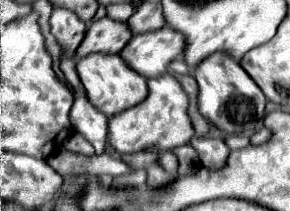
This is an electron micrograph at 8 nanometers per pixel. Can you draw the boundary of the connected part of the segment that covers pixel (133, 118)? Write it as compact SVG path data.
M167 74L161 78L147 80L147 86L149 86L149 94L143 102L129 108L127 112L109 118L107 142L117 154L135 154L137 150L153 150L153 152L173 150L177 146L187 144L193 136L191 122L185 114L187 96L181 84L171 74Z

